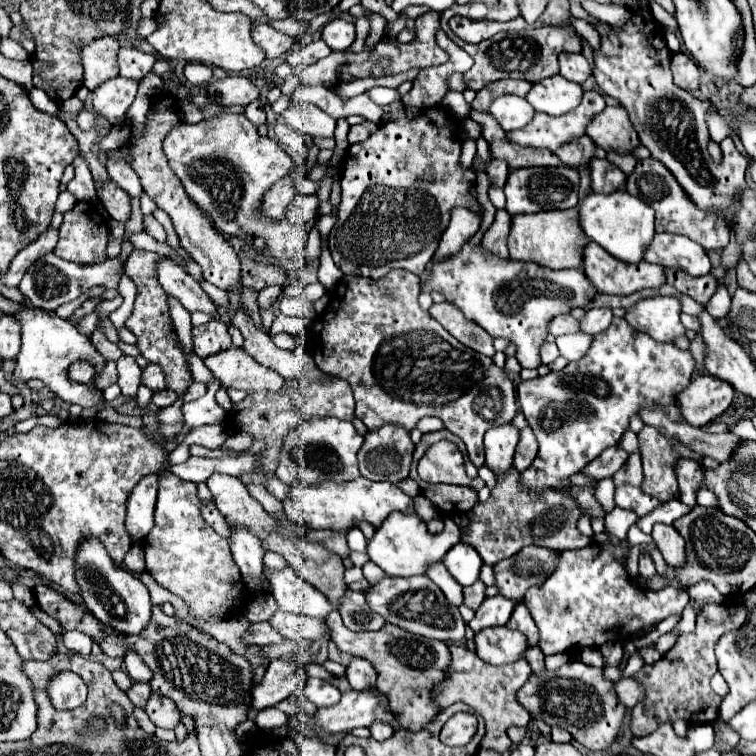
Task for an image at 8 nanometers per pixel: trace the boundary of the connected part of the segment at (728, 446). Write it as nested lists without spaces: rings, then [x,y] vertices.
[[[642,410],[640,418],[644,420],[644,424],[658,428],[658,432],[666,434],[668,438],[676,438],[676,440],[684,442],[684,446],[688,446],[690,450],[694,450],[702,456],[714,458],[716,462],[728,460],[740,442],[740,438],[732,432],[706,434],[700,428],[690,426],[688,422],[672,422],[660,410]]]

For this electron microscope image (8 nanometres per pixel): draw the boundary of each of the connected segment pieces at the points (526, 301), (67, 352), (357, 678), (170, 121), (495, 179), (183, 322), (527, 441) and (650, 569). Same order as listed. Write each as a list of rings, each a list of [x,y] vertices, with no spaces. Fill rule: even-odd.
[[[470,240],[462,244],[458,254],[452,254],[438,264],[426,268],[426,278],[420,280],[420,292],[440,292],[446,302],[458,306],[466,320],[484,328],[492,338],[504,338],[516,344],[516,360],[522,368],[538,368],[540,346],[548,336],[548,322],[558,314],[568,314],[572,308],[584,308],[600,292],[590,286],[584,270],[560,270],[560,288],[542,288],[542,282],[550,282],[544,276],[544,268],[534,262],[514,262],[498,258]],[[510,282],[526,282],[526,288],[504,288]]]
[[[30,302],[20,304],[20,312],[12,314],[20,326],[22,326],[22,350],[18,354],[18,366],[14,372],[14,380],[18,382],[28,382],[30,378],[42,380],[58,398],[70,402],[70,404],[80,404],[82,408],[96,406],[102,400],[102,392],[92,390],[88,384],[76,384],[68,380],[68,366],[78,360],[78,358],[94,358],[100,356],[98,350],[92,346],[90,338],[80,334],[68,320],[62,320],[58,316],[50,316],[48,312],[32,306]]]
[[[354,658],[352,664],[348,666],[346,678],[354,690],[366,690],[376,684],[378,672],[374,670],[374,666],[370,662],[366,662],[362,658]]]
[[[158,94],[154,100],[152,100],[152,106],[150,106],[150,112],[148,112],[148,126],[146,126],[146,134],[142,138],[134,138],[130,136],[130,150],[132,150],[132,170],[138,174],[140,182],[142,182],[142,188],[144,192],[156,202],[158,208],[166,210],[174,222],[174,228],[178,232],[178,238],[180,238],[180,244],[182,248],[186,248],[192,258],[200,264],[202,268],[202,274],[204,278],[218,286],[220,290],[224,292],[236,292],[238,286],[242,284],[240,280],[240,260],[236,256],[236,252],[230,248],[230,244],[212,228],[212,224],[208,222],[208,218],[202,214],[200,208],[196,208],[196,204],[190,200],[190,196],[184,192],[182,184],[178,182],[176,174],[172,172],[168,160],[166,160],[166,154],[162,150],[162,142],[166,138],[166,134],[170,132],[170,128],[174,124],[178,124],[180,118],[174,110],[174,100],[164,96],[164,94]]]
[[[490,160],[488,170],[490,170],[492,186],[502,188],[502,186],[504,186],[504,182],[506,182],[506,178],[508,178],[508,164],[506,164],[506,162],[502,162],[502,160]]]
[[[168,298],[170,304],[170,314],[178,332],[180,342],[186,346],[186,356],[192,352],[192,324],[190,324],[190,312],[174,298]]]
[[[519,410],[518,416],[512,420],[512,424],[518,428],[520,432],[520,442],[516,446],[516,454],[514,454],[514,468],[518,472],[526,470],[530,466],[530,462],[536,458],[536,452],[538,452],[538,444],[536,444],[536,436],[534,432],[530,430],[528,422],[524,414]]]
[[[642,554],[638,572],[640,572],[640,576],[642,576],[642,578],[646,578],[646,580],[650,580],[652,576],[656,576],[656,568],[654,568],[654,562],[652,562],[652,558],[650,558],[648,554]]]

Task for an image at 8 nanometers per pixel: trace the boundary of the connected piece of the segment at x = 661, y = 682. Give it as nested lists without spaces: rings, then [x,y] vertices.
[[[708,604],[698,614],[696,630],[690,634],[684,634],[676,640],[674,648],[668,650],[656,664],[644,666],[634,678],[644,684],[646,688],[646,700],[644,700],[644,712],[640,712],[640,704],[632,708],[632,732],[634,736],[646,736],[654,732],[662,722],[674,722],[674,720],[686,720],[692,724],[710,724],[718,716],[720,708],[720,696],[710,688],[710,678],[718,672],[714,646],[718,638],[728,632],[736,630],[746,622],[746,608],[742,604]]]

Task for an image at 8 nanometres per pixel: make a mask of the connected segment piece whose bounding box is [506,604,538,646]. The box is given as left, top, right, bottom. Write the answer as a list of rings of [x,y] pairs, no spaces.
[[[518,604],[514,608],[514,612],[512,612],[512,616],[510,616],[510,620],[508,620],[506,626],[508,628],[514,628],[514,630],[520,630],[522,634],[526,634],[530,646],[538,644],[538,628],[536,628],[534,620],[530,618],[530,612],[526,610],[524,604]]]

